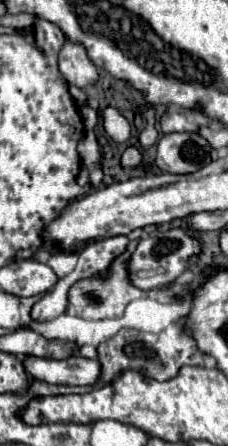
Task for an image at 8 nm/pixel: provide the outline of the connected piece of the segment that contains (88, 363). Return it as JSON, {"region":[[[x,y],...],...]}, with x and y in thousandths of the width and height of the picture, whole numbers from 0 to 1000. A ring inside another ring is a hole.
{"region":[[[342,794],[281,807],[114,798],[105,830],[158,852],[193,852],[219,861],[298,861],[298,865],[412,861],[439,843],[439,816],[421,807],[386,807]]]}

